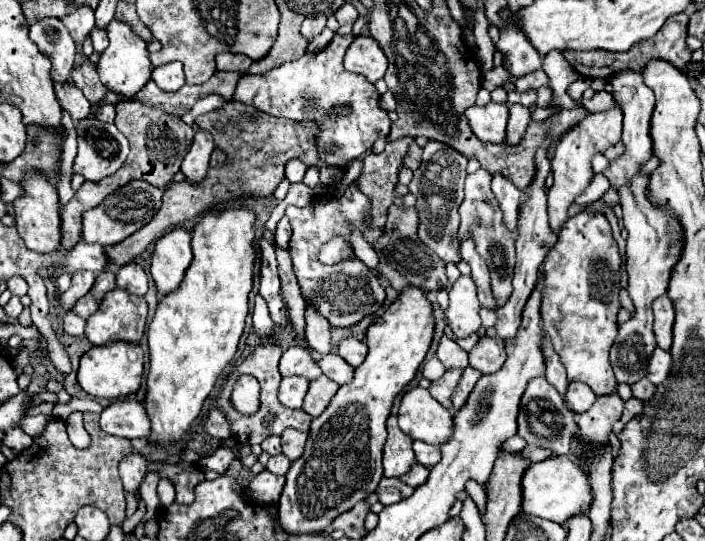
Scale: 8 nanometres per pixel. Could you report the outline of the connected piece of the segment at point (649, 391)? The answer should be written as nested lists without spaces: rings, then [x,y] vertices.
[[[643,378],[643,380],[639,380],[637,384],[631,386],[631,392],[633,392],[633,396],[639,398],[641,402],[647,402],[647,400],[651,400],[651,396],[655,394],[655,386],[653,386],[647,378]]]

